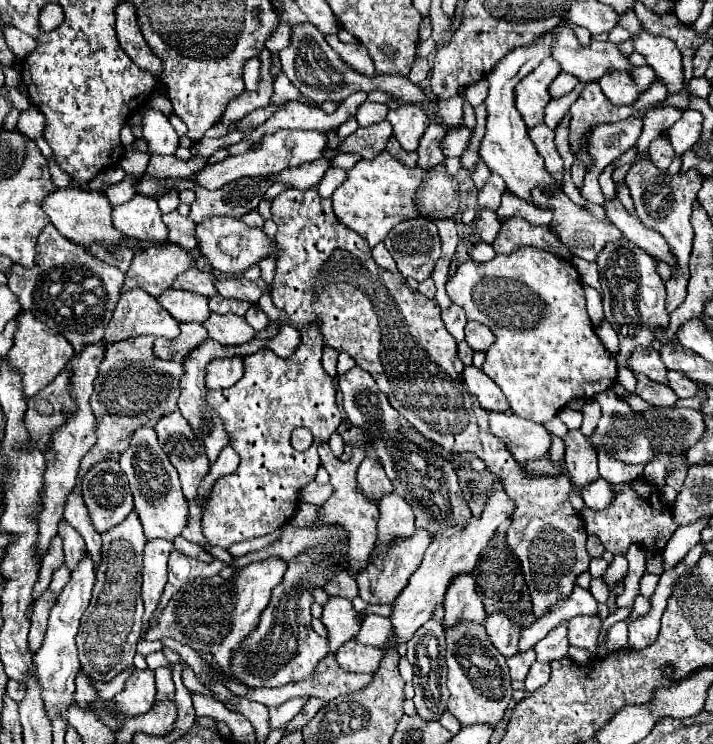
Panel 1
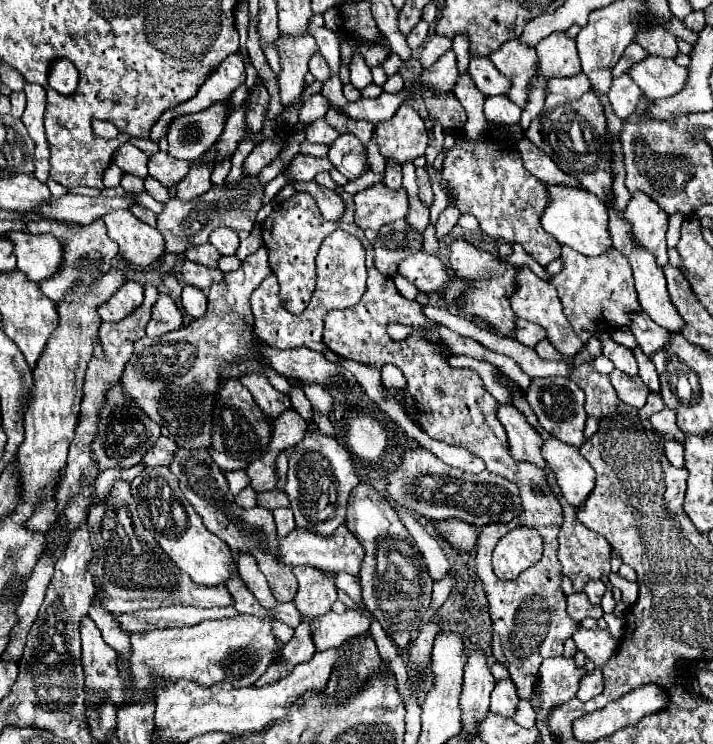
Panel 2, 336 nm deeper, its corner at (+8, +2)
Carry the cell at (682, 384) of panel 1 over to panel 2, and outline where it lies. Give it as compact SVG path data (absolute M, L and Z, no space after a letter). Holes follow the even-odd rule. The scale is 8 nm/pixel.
M633 349L635 359L639 363L639 377L643 379L643 383L651 389L651 391L659 391L659 375L655 371L655 365L651 363L649 357L645 357L645 353L641 353L641 349Z

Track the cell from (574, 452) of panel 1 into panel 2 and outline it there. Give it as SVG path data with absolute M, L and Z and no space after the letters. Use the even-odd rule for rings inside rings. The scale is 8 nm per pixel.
M565 377L533 379L531 387L525 391L525 399L531 405L533 413L537 415L541 429L545 429L551 437L555 437L567 445L573 445L573 447L583 445L583 441L585 441L583 429L585 429L585 421L587 421L585 393L571 379L565 379Z

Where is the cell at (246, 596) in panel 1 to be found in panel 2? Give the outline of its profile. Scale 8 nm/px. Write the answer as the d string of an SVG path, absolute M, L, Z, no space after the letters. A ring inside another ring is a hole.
M343 525L337 529L337 533L329 539L317 537L315 533L307 529L293 529L287 537L279 537L279 555L277 559L287 565L287 567L297 567L297 565L315 565L319 569L331 569L331 571L345 571L351 575L359 575L359 565L365 557L365 549L361 543L353 537L353 533Z

